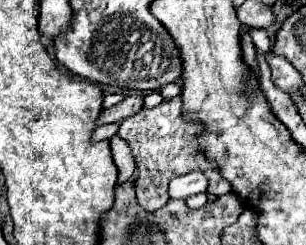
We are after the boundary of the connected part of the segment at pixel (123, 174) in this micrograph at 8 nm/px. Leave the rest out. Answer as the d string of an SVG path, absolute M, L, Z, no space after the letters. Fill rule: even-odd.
M118 134L110 140L110 146L112 146L112 156L114 156L114 162L118 166L118 182L126 182L134 176L136 172L136 160L130 152L130 146L126 144L126 140L122 140Z

